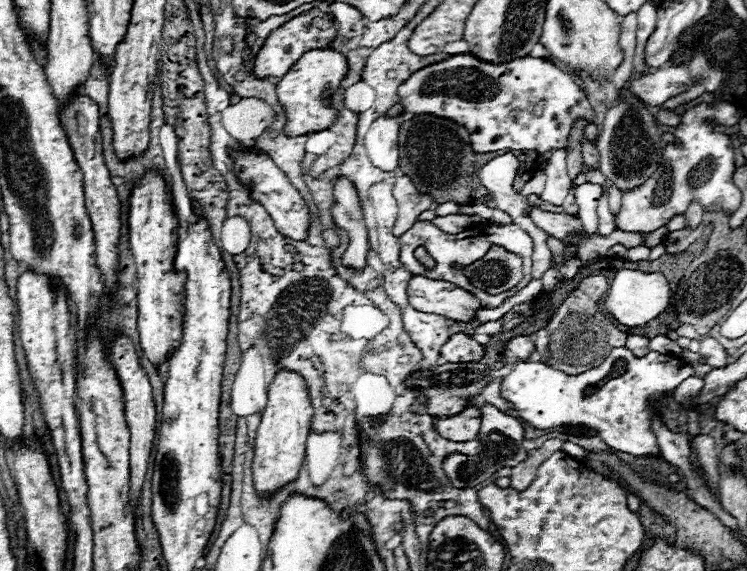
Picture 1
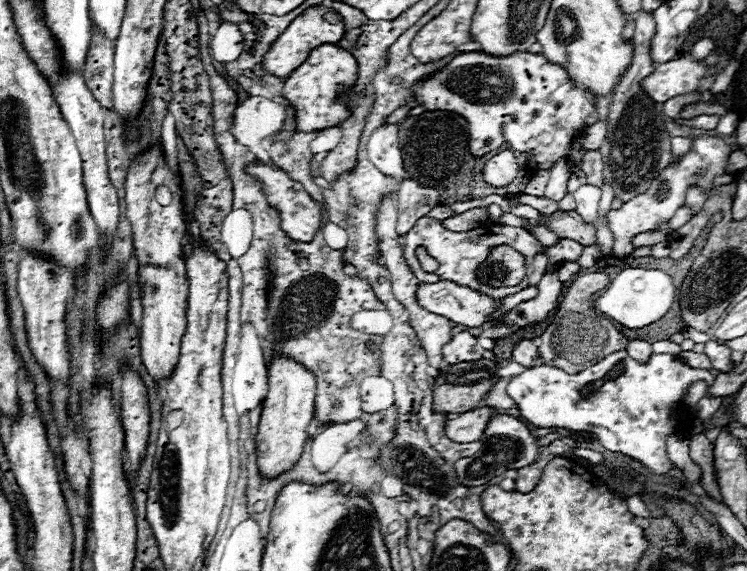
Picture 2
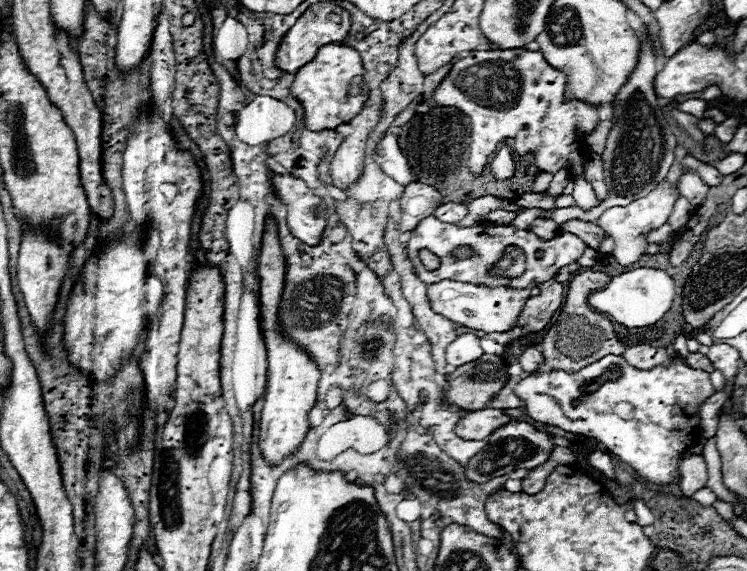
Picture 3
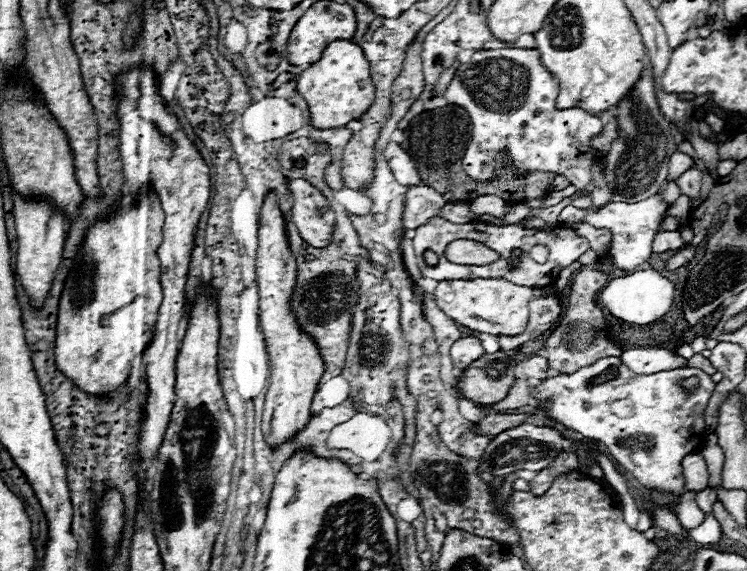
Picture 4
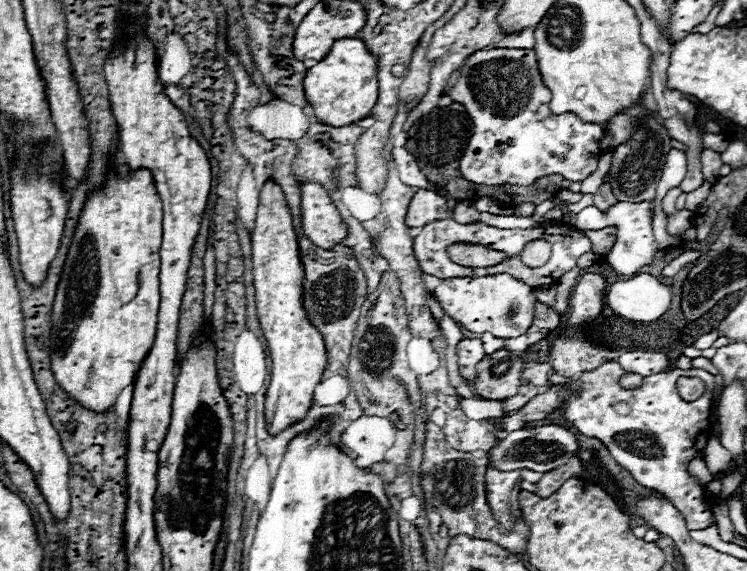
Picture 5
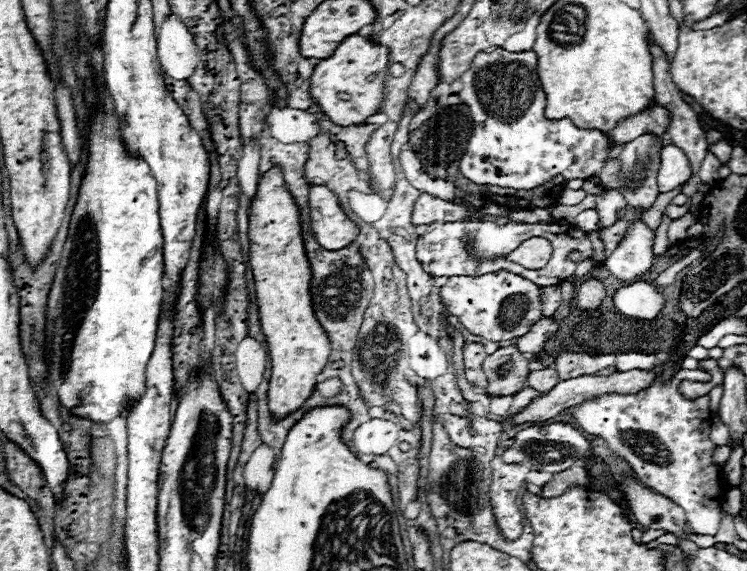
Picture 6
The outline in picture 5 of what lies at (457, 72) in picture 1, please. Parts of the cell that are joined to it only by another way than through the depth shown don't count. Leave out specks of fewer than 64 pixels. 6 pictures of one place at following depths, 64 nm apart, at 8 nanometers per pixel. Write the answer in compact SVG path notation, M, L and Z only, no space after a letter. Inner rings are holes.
M492 48L492 50L474 52L468 64L462 66L458 82L448 92L448 96L452 96L458 104L466 106L474 124L474 134L460 160L462 176L466 176L466 180L474 184L530 186L536 180L550 174L560 174L566 180L582 182L598 168L598 160L604 154L604 150L600 148L600 140L604 138L602 126L584 124L578 120L576 114L570 114L570 112L560 116L550 114L550 108L548 108L550 90L542 82L534 50Z

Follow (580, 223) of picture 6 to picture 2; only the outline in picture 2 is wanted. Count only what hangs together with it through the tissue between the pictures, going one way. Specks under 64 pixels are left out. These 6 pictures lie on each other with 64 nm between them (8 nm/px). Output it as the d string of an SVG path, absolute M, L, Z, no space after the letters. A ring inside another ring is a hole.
M700 136L700 138L692 140L692 148L682 158L682 162L678 162L678 164L674 162L666 170L662 170L662 174L660 174L662 180L654 180L648 192L644 192L644 194L632 198L630 202L622 204L622 208L618 208L618 210L610 210L606 214L606 222L608 222L610 232L614 234L613 256L616 256L618 260L628 260L632 256L632 252L636 250L632 246L632 238L638 236L640 232L662 228L674 216L676 208L680 204L684 204L684 194L686 194L686 188L690 184L712 190L714 186L710 184L710 180L716 174L724 174L724 164L726 164L728 156L730 156L730 146L726 146L726 142L722 138Z

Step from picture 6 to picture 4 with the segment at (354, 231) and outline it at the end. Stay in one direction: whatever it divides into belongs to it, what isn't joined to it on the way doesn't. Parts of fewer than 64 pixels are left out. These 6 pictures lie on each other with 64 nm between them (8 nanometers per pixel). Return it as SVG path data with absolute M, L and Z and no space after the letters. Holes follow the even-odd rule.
M290 180L294 196L292 222L300 236L314 248L324 248L332 242L336 228L336 214L328 198L306 180Z

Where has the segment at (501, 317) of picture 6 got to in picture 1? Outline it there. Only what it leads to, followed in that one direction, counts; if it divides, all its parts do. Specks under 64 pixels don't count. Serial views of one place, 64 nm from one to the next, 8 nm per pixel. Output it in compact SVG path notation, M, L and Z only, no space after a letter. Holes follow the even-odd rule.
M414 276L408 284L408 300L420 312L434 312L458 322L476 322L480 300L456 284Z

